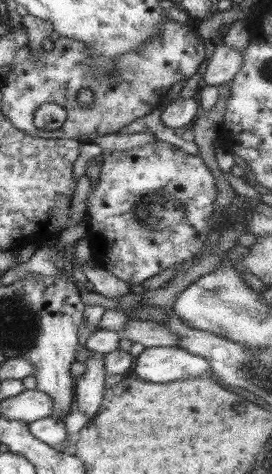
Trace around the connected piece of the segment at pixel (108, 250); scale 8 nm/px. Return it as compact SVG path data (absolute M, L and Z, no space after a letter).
M157 140L139 148L105 155L99 182L85 201L86 211L89 211L85 231L91 258L130 285L143 284L159 271L177 267L203 252L203 245L210 235L206 219L214 210L217 193L215 177L200 154L186 153L170 142Z

